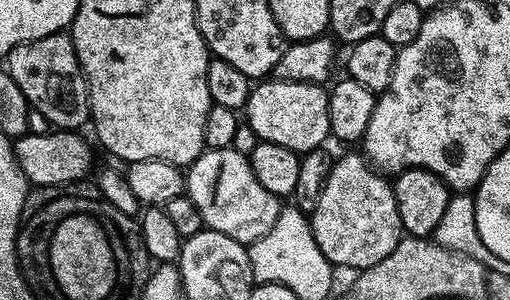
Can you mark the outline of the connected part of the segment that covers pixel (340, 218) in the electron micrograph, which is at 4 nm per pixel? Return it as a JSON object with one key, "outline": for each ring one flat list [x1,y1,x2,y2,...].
{"outline":[[362,154,343,155,332,162,331,171,323,183,319,200,309,218,313,237,317,237,317,245,321,253,325,253,327,260,336,268,362,269,377,265,377,261,385,261,385,257,389,257,389,253,397,249,400,239,404,238,405,232,401,225,401,217,397,213,395,188,388,180,386,183,383,179,386,178,376,171]]}

